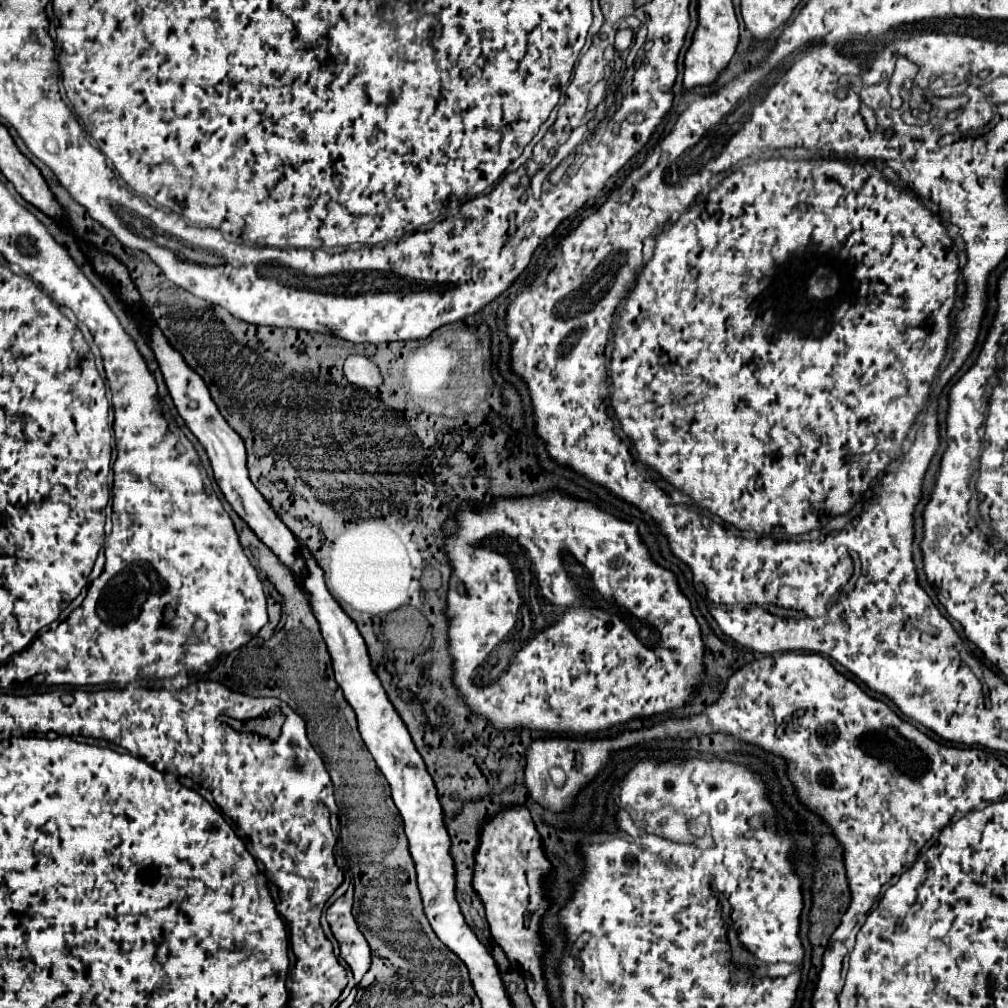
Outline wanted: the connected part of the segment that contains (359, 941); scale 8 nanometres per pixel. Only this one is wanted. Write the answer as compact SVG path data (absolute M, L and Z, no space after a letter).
M351 884L347 893L341 895L341 899L337 899L337 903L329 907L329 925L331 925L333 937L339 943L341 959L351 971L355 983L359 983L371 965L371 949L351 915L353 901L354 885Z

